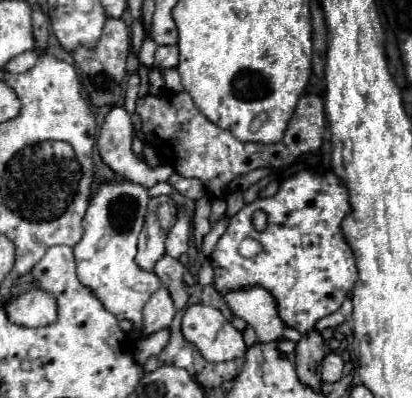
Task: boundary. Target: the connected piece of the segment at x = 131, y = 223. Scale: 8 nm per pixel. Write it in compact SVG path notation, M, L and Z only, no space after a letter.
M129 181L101 185L85 213L83 239L73 247L79 281L89 285L105 309L109 309L109 313L113 313L119 321L129 319L133 323L133 337L143 337L141 311L147 299L161 287L161 281L155 273L147 273L135 265L137 237L143 227L147 203L149 195L143 185L129 185Z

